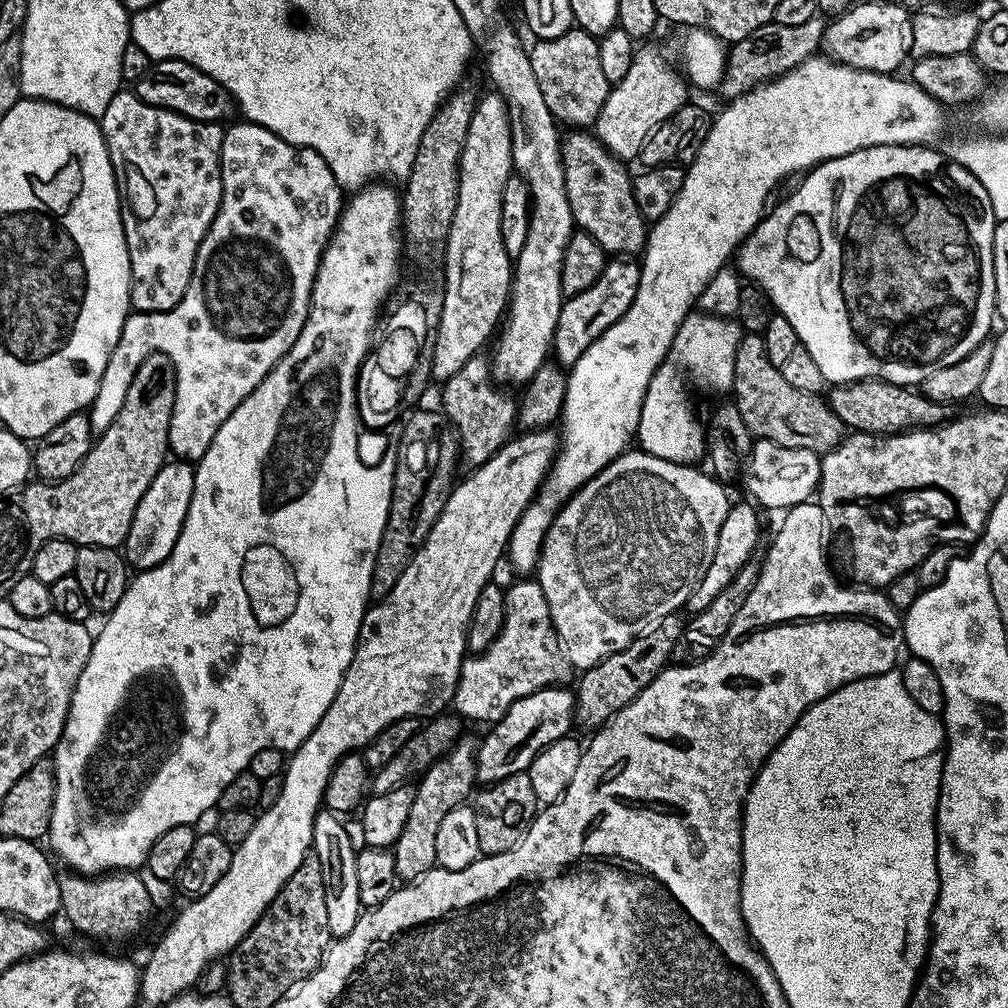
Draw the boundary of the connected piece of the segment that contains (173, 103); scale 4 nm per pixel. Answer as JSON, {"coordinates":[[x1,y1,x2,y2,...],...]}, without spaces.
{"coordinates":[[156,60,145,76,135,81,134,91,142,102,177,112,191,120,224,122,232,108,234,112,231,94,217,80,181,60]]}

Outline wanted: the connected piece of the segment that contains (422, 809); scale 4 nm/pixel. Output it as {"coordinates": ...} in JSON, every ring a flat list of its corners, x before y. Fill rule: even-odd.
{"coordinates":[[457,739,456,743,417,779,420,781,414,784,414,802,410,802,410,814,406,814,406,826,402,826,402,834,398,834,398,842,390,849,396,863,396,875,401,881,415,882,430,869,437,867,434,849,440,824,446,818,446,814,450,814,450,810,465,803,473,795,472,784,477,783,478,744,475,739,473,741,464,739]]}

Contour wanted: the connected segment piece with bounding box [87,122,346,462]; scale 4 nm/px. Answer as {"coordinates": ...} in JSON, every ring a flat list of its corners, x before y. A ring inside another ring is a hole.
{"coordinates":[[251,122,239,123,233,128,230,126,224,128,222,150,220,151,220,173,222,174,220,209,210,230,206,230,206,234,198,246,198,254,194,258,194,270,190,274,186,294,178,302,178,306,174,306,169,312,136,312,129,315,128,319,124,321,122,334,110,354,110,362,106,362,106,370,102,370,102,382,98,386,98,394,92,399,90,411,87,413,88,421,92,423,93,433,99,434,106,431,110,422,114,422,118,410,122,410,122,402,126,402,126,390,130,390,130,382,134,378,138,366,142,366,142,362,146,362,146,358,150,358,150,354,155,352,166,354,176,371,176,397,170,418,168,447,173,457,183,458,189,462,199,462,204,457,214,434,218,434,218,426,222,426,222,422,226,422,226,418,230,418,230,414,235,408,263,382,269,370,288,353,290,346,294,346,298,334,302,334,302,326,306,322,308,307,312,301,312,287,316,281,316,271,346,203,345,193,334,178,330,166,326,166,326,162,314,149,296,148,282,138,278,138,278,134,274,134,262,126]]}

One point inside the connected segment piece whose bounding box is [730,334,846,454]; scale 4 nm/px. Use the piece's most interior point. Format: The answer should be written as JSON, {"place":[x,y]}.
{"place":[772,410]}

